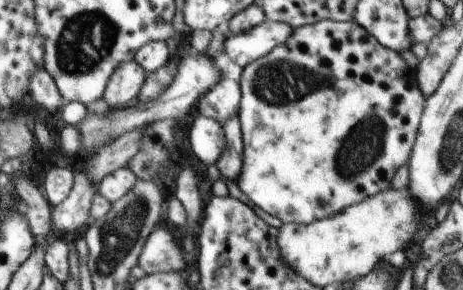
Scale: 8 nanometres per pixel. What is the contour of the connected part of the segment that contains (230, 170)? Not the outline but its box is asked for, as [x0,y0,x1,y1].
[216,117,245,183]

